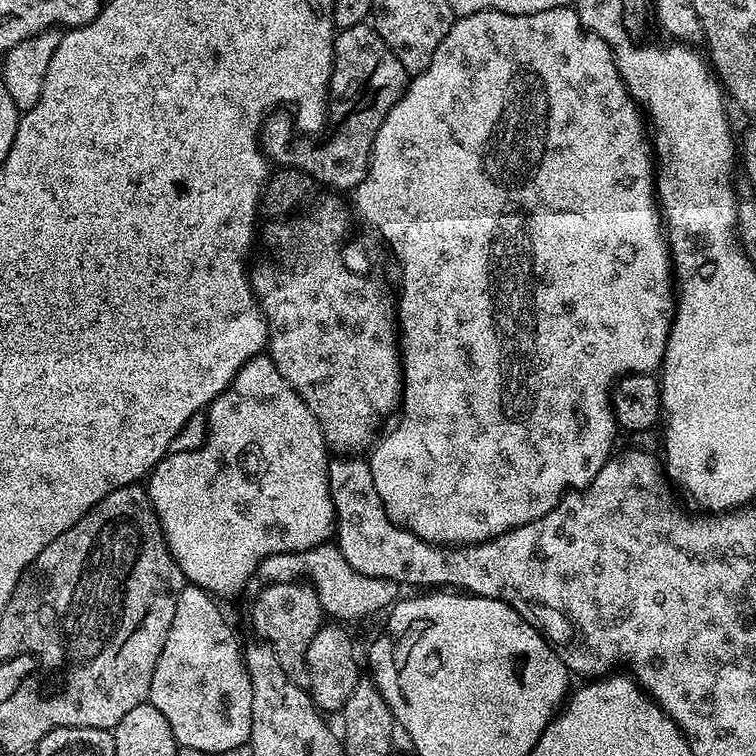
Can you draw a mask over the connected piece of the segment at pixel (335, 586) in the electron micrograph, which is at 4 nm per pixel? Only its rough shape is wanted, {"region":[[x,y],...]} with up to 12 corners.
{"region":[[328,542],[260,562],[264,582],[307,581],[341,621],[383,613],[397,585]]}

